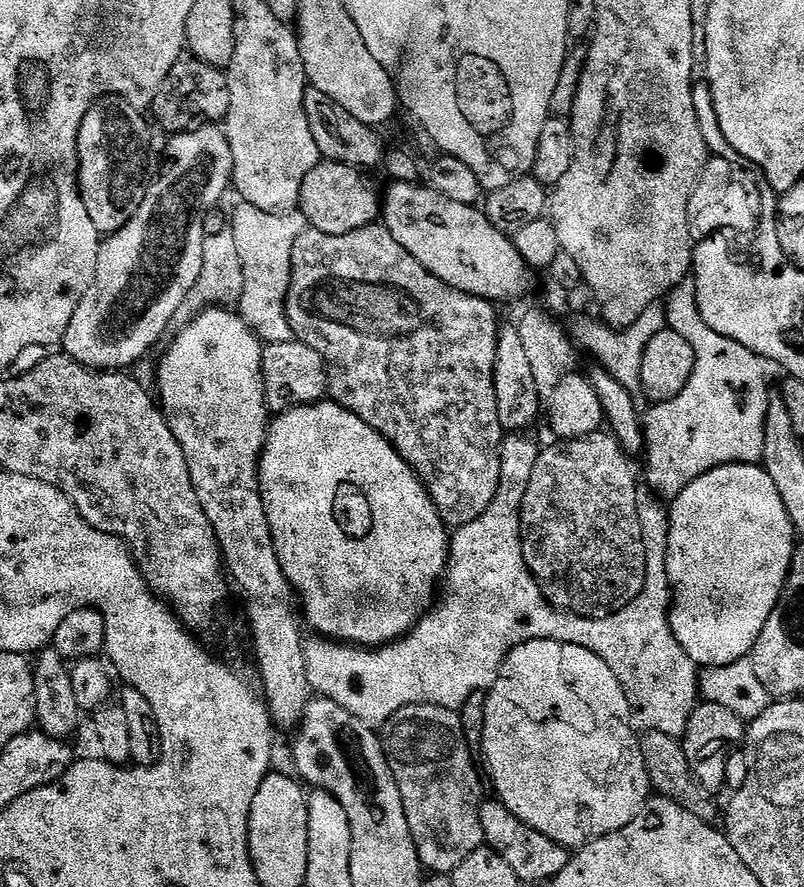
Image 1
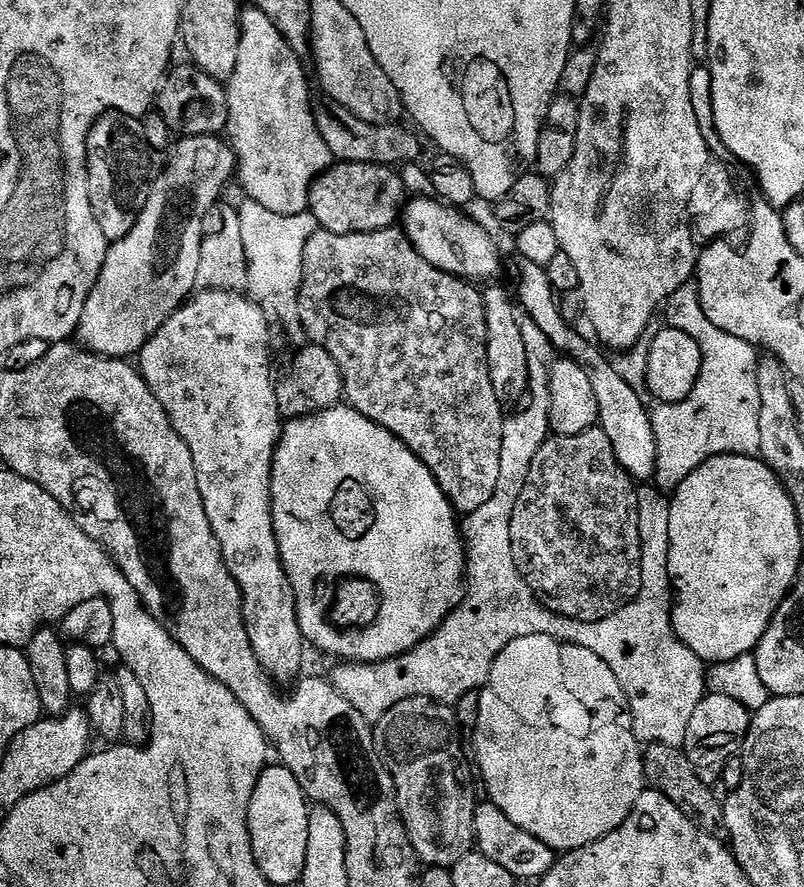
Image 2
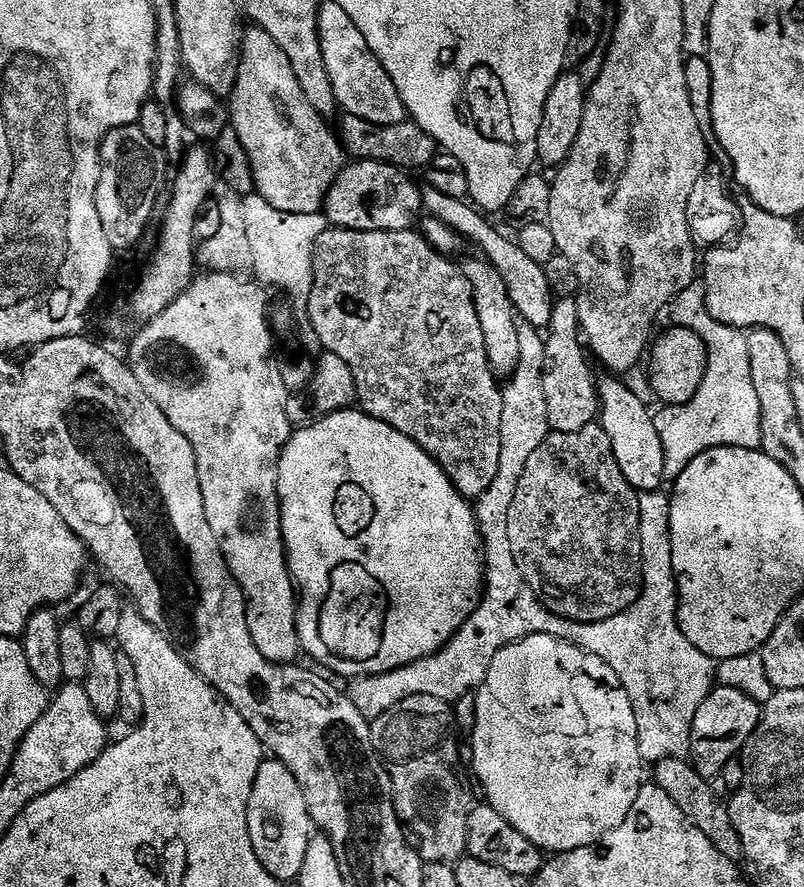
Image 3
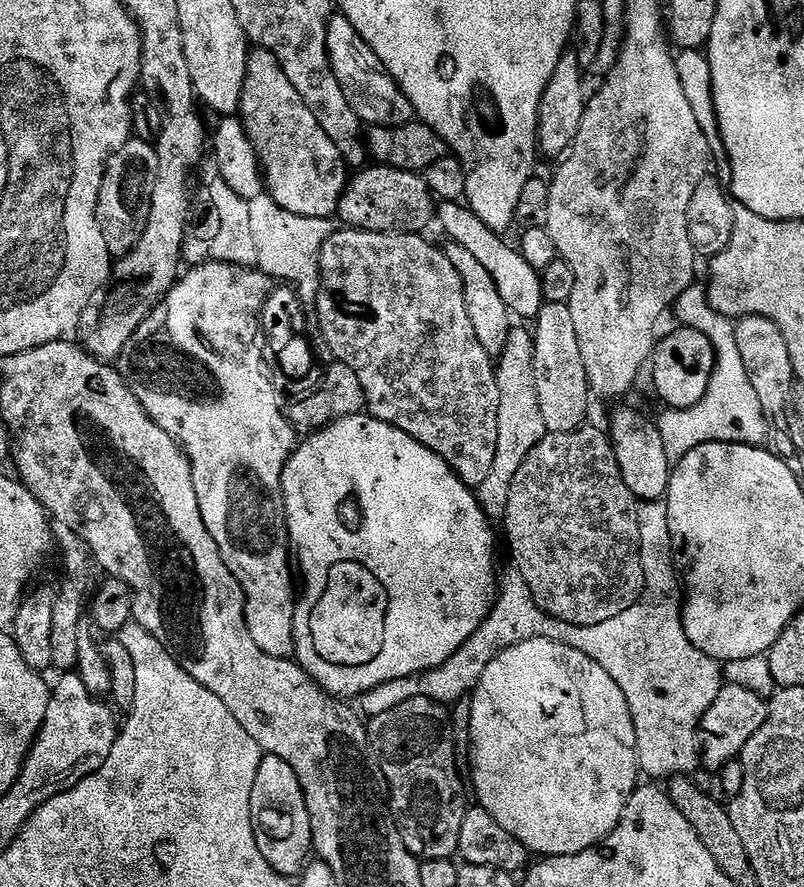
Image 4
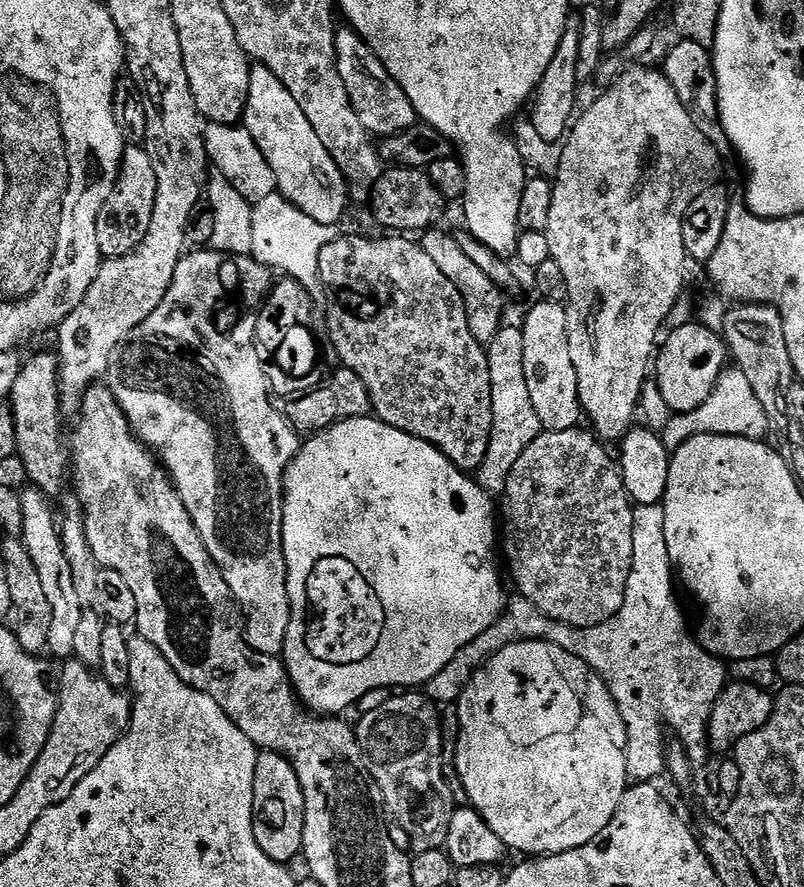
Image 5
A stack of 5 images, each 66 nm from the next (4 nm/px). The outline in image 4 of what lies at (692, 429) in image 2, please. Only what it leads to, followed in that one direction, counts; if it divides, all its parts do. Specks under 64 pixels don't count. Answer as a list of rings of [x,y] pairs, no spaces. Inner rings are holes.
[[[694,282],[676,299],[674,313],[680,319],[679,323],[685,328],[693,328],[706,338],[714,346],[716,361],[714,362],[714,374],[710,378],[710,384],[706,386],[706,394],[702,402],[698,402],[689,408],[668,408],[664,410],[660,418],[658,417],[659,430],[662,434],[663,445],[666,448],[666,458],[672,466],[676,465],[690,450],[694,450],[703,444],[713,444],[722,442],[723,444],[755,444],[757,446],[767,445],[770,437],[770,425],[768,419],[764,416],[762,402],[758,402],[758,393],[750,383],[750,374],[746,374],[746,366],[742,363],[742,354],[738,351],[738,338],[736,337],[736,325],[733,317],[724,316],[714,306],[708,297],[708,289],[703,283]]]

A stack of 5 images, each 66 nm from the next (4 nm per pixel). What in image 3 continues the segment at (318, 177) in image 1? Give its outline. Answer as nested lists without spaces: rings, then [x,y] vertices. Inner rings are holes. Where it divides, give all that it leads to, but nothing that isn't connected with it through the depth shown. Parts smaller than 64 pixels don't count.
[[[373,160],[345,163],[324,200],[323,215],[333,228],[355,232],[406,232],[422,216],[423,198],[418,184],[403,168]]]

